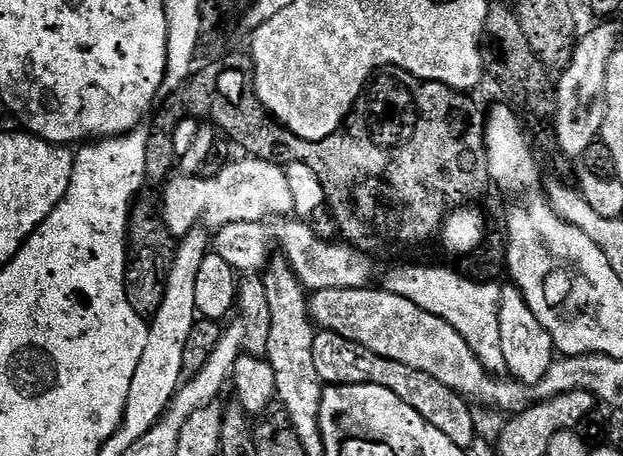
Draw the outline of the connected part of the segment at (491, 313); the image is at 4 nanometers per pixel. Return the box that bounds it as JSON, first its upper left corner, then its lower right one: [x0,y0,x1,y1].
[384,268,506,372]

